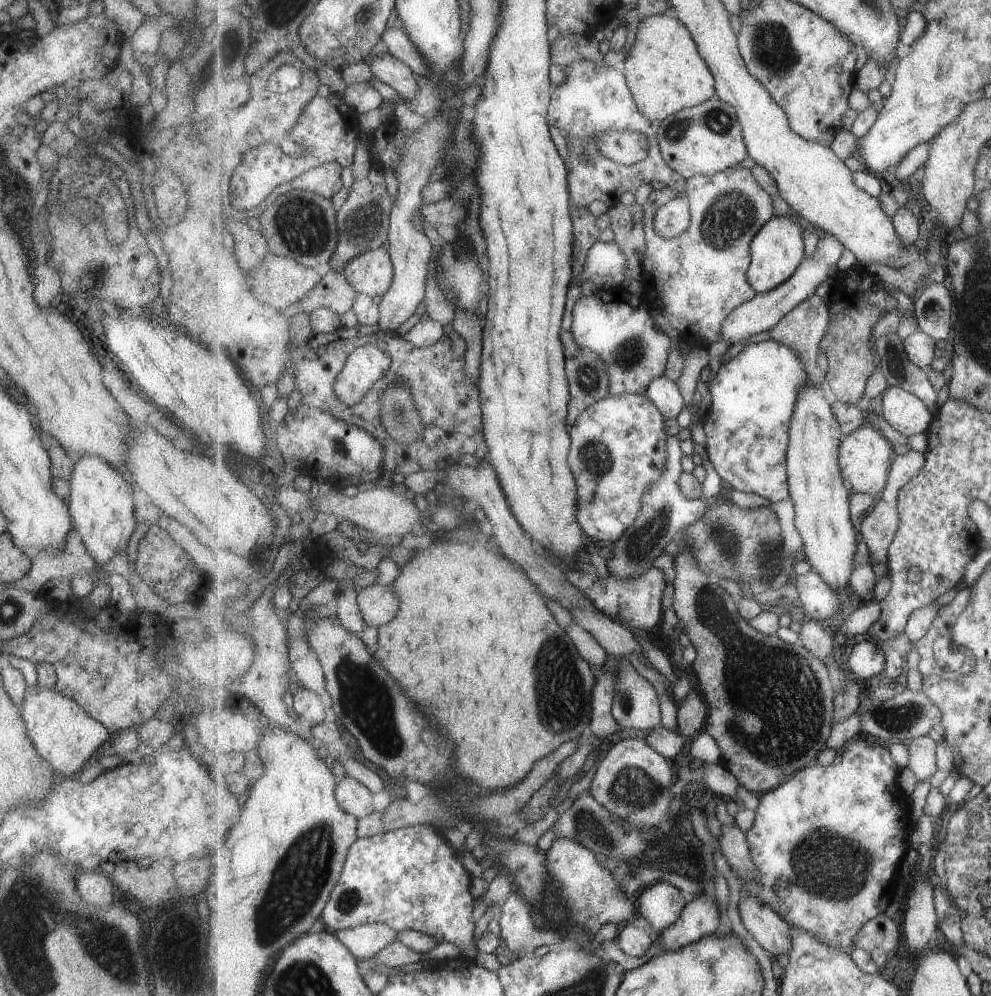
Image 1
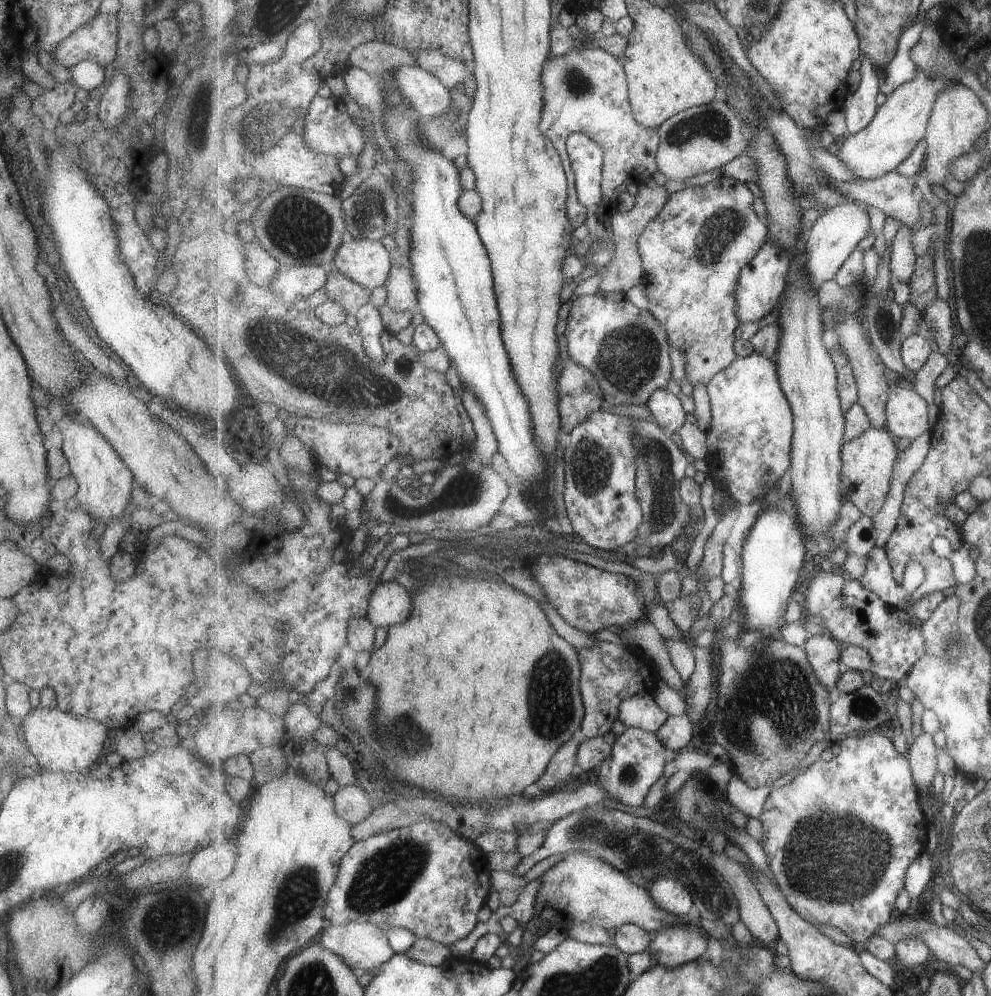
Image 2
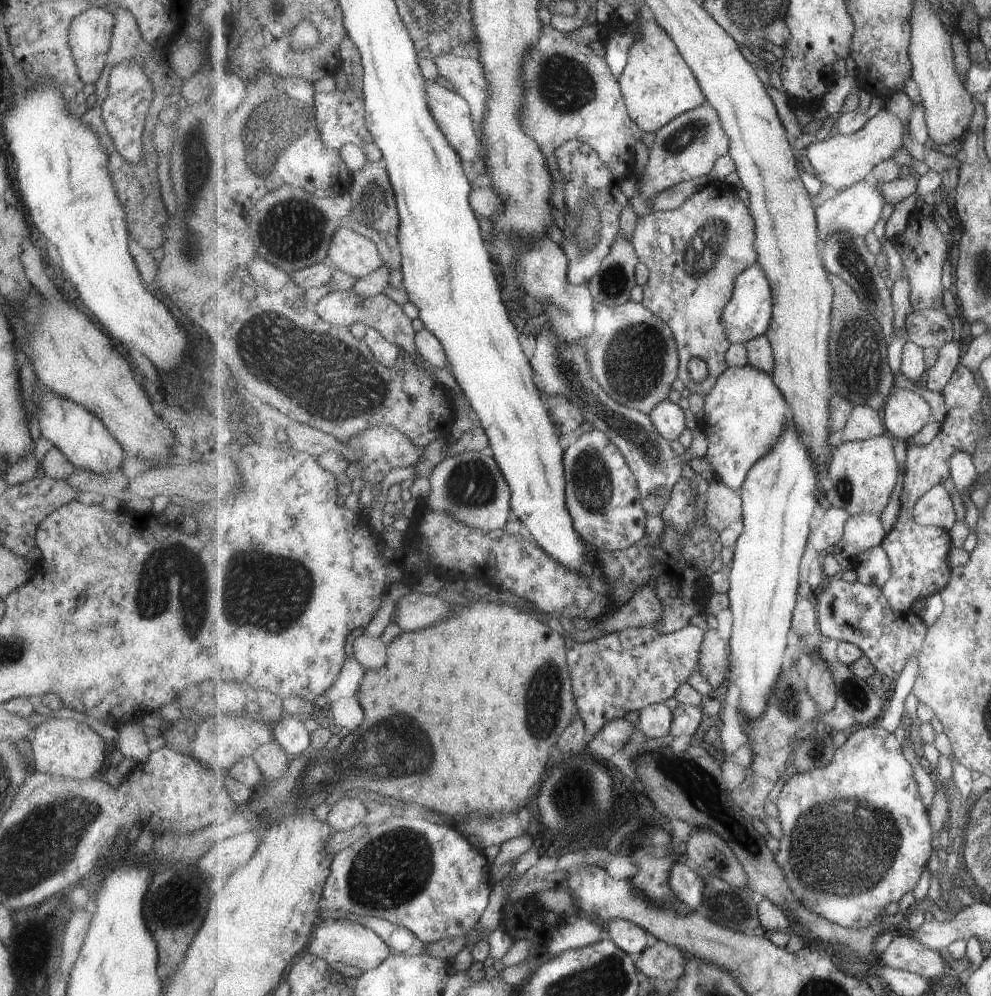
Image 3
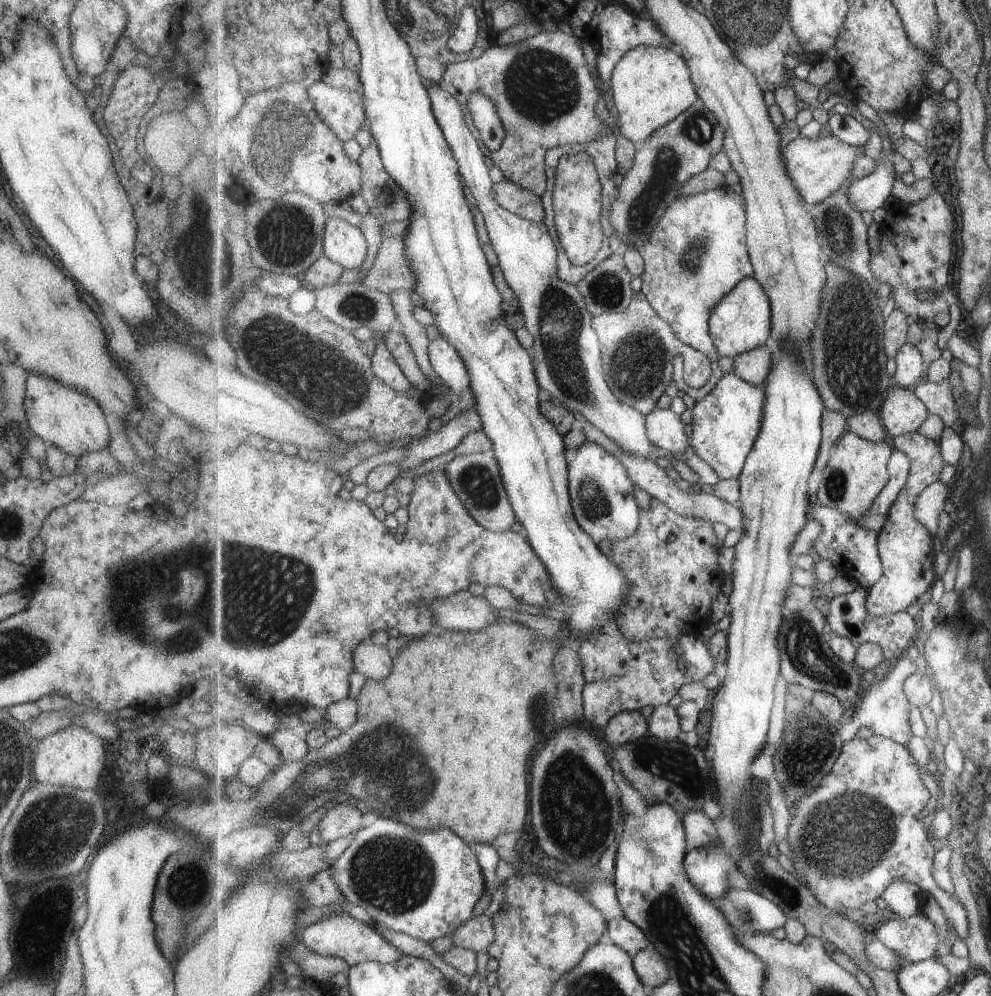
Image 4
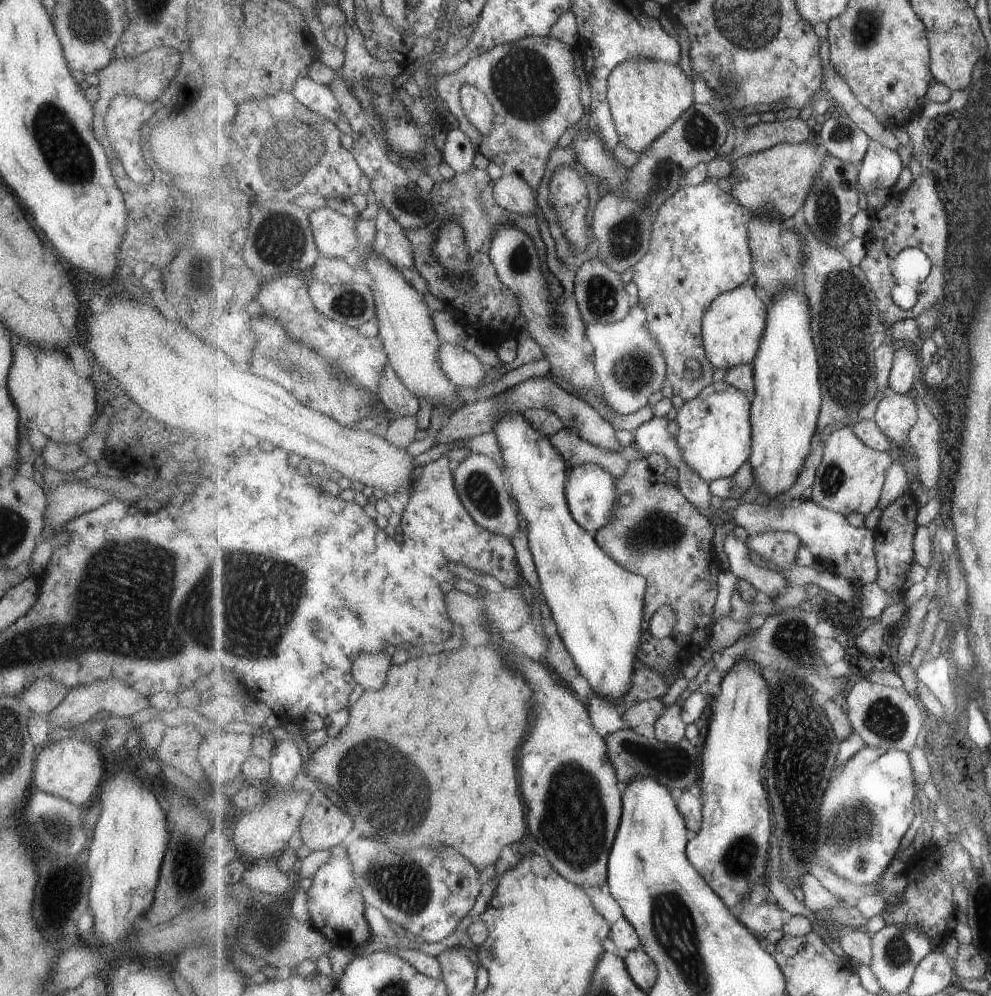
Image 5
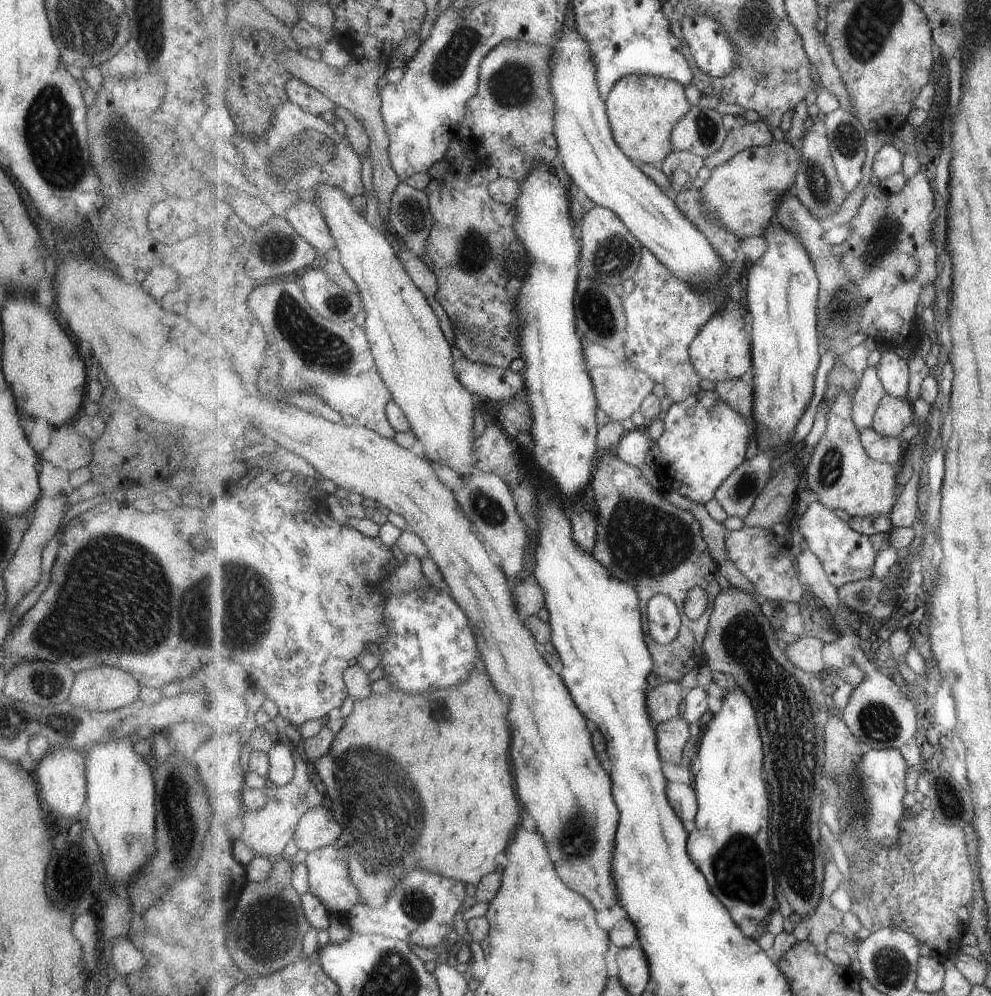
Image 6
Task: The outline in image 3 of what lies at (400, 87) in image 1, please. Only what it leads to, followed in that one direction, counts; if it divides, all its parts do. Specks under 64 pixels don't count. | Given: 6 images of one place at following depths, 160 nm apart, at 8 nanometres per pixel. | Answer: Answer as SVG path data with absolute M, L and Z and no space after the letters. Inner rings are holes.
M427 81L429 106L445 136L462 156L468 167L481 154L481 140L477 136L472 106L457 92L448 90L437 81Z

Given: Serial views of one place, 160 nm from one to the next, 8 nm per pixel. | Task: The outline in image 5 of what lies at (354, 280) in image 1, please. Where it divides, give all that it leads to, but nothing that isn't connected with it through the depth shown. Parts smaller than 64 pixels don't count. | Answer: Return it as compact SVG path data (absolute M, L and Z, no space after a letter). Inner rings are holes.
M329 207L311 212L310 217L321 256L343 259L357 248L357 220Z

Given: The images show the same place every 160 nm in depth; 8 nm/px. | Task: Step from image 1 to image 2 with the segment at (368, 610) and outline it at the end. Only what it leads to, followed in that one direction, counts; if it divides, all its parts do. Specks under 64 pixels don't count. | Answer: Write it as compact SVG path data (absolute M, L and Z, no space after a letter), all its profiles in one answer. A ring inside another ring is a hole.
M394 580L379 582L370 596L368 617L376 626L386 630L393 624L405 622L413 610L413 594Z

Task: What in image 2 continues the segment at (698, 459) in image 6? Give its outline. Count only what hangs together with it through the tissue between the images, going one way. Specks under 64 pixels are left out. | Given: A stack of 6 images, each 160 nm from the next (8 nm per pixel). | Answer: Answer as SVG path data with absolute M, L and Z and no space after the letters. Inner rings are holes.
M757 350L749 356L738 357L732 365L729 365L725 370L722 370L717 376L713 377L713 380L707 386L710 394L710 403L712 404L712 425L707 431L708 454L705 458L708 461L710 469L708 474L716 481L717 487L726 492L726 494L733 498L737 503L746 505L755 502L755 500L759 501L765 496L766 487L777 485L781 480L786 479L792 466L792 458L790 454L792 451L792 438L794 435L794 412L780 381L777 357L770 359Z

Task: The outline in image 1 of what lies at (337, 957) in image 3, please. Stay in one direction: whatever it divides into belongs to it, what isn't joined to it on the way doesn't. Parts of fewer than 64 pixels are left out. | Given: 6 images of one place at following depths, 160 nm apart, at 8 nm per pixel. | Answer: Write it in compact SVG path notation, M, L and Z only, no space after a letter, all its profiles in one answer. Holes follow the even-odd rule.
M367 923L335 933L356 954L359 962L372 959L386 946L399 941L399 932L385 923Z

